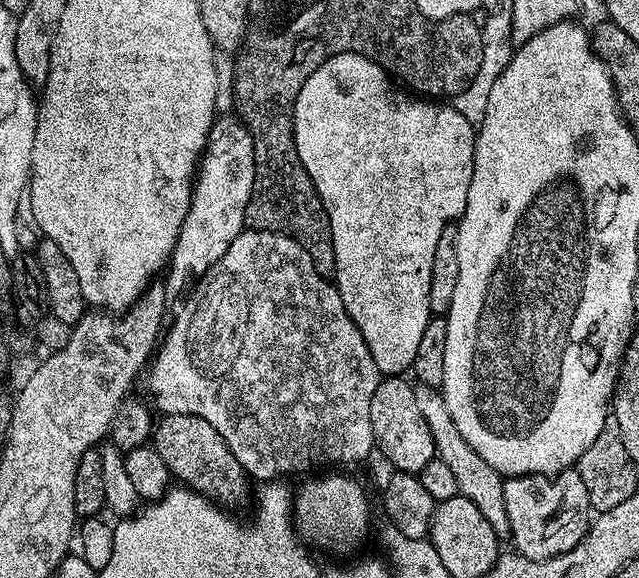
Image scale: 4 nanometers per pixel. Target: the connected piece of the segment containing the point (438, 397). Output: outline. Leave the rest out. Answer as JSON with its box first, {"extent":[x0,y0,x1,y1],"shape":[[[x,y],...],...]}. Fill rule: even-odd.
{"extent":[414,383,510,537],"shape":[[[418,383],[414,388],[416,393],[416,406],[420,408],[420,414],[423,415],[424,421],[428,424],[428,430],[432,433],[434,442],[434,454],[440,461],[445,461],[450,466],[453,476],[456,477],[458,494],[468,497],[480,513],[488,520],[488,525],[496,529],[499,537],[506,537],[510,534],[508,525],[508,509],[504,509],[504,487],[503,476],[499,475],[464,437],[460,437],[460,429],[456,429],[456,421],[452,421],[452,413],[448,413],[448,405],[442,400],[442,392],[439,388],[429,387],[423,383]]]}

